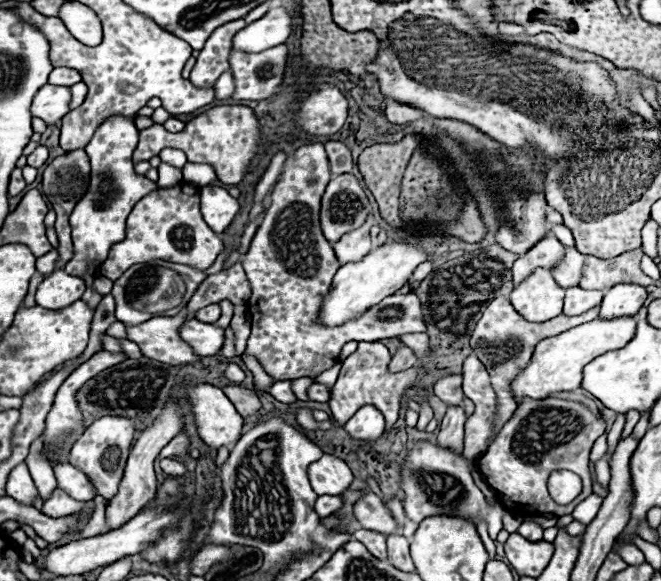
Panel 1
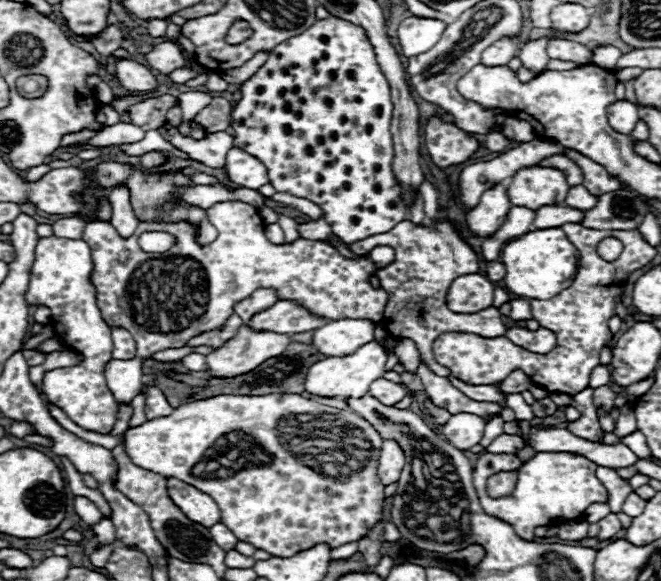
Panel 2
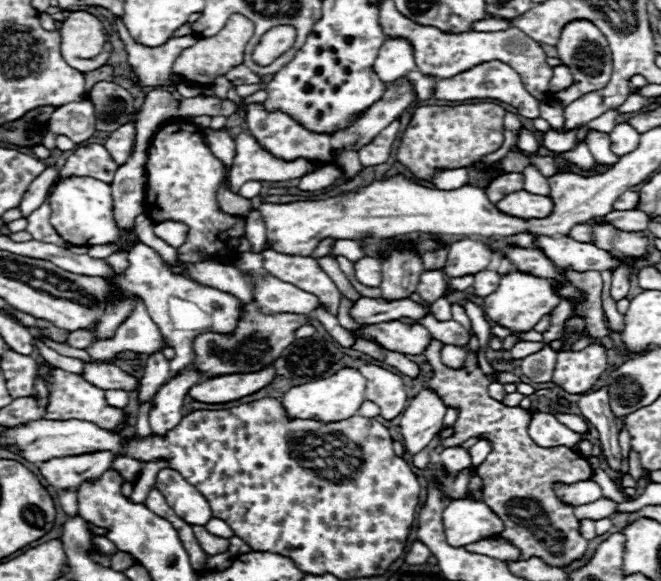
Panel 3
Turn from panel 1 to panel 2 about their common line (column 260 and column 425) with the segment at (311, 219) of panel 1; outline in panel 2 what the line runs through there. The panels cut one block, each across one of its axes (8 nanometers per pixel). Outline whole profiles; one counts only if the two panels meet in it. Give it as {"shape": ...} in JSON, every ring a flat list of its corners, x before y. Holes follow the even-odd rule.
{"shape":[[436,218,430,224,418,226,410,220,400,222,390,232,370,236,366,240,354,242,348,248,354,254,368,254,376,244,392,246,396,250,396,260,388,264,386,268,378,270,378,278,382,288,388,292,388,304,384,308,384,328,394,338,410,338,414,340,422,362,438,376,448,376,450,370,440,366,434,360,432,344,434,340,444,332,468,332,468,334,480,334,484,338,502,336,506,332,506,326,502,322,502,314,498,308,490,306,480,312,472,314,458,314,448,310,446,306,446,292,448,286,466,274,478,274,480,272,480,258,470,248,470,244,462,238,460,230,446,218]]}

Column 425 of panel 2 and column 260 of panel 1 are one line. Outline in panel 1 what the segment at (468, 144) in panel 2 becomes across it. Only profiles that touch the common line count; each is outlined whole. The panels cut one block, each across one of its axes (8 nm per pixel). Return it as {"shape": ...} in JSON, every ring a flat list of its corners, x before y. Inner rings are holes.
{"shape":[[216,106,186,124,182,134,170,134,162,124,154,124,146,130,140,130,140,142,134,150,134,162,150,160,162,148,180,148,186,152,188,162,210,164,224,184,238,184,248,170,252,156,262,144,260,124,248,106]]}

